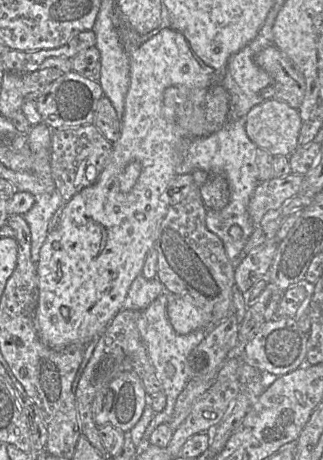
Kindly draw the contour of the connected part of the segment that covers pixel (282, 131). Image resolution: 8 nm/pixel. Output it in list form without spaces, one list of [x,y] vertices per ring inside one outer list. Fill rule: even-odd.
[[[265,100],[245,115],[250,140],[272,156],[290,156],[298,147],[302,119],[297,109],[279,100]]]

